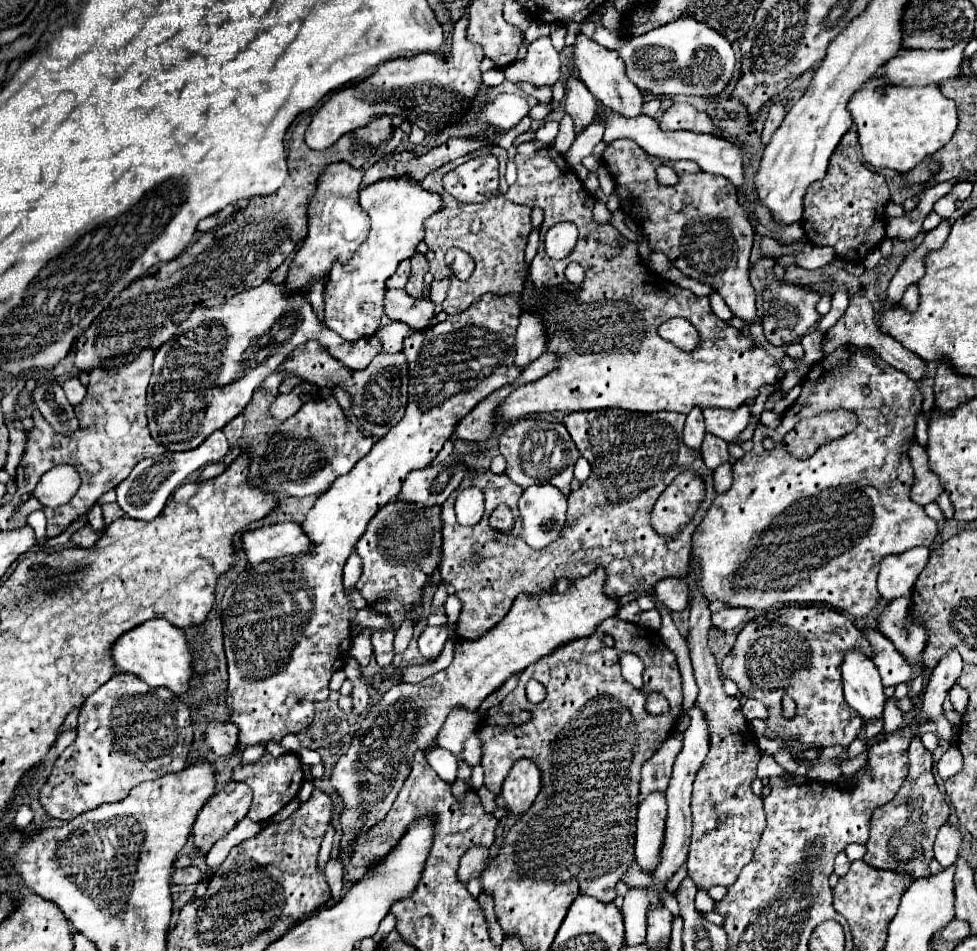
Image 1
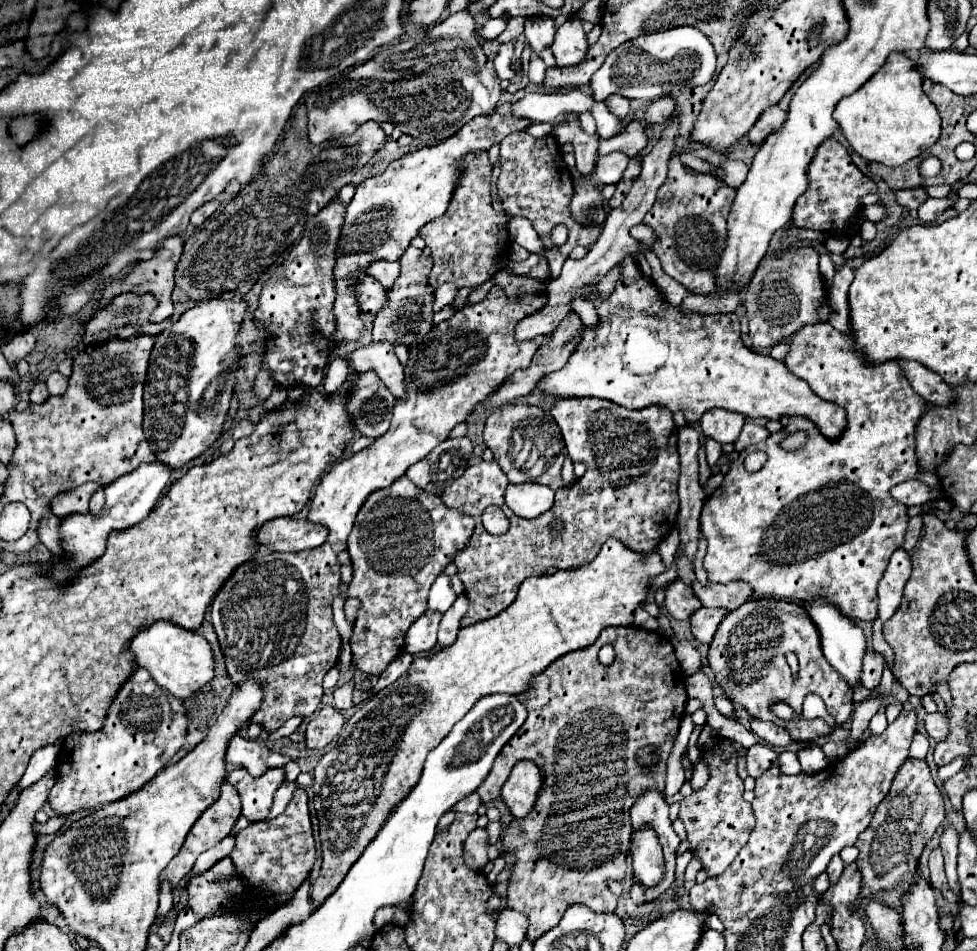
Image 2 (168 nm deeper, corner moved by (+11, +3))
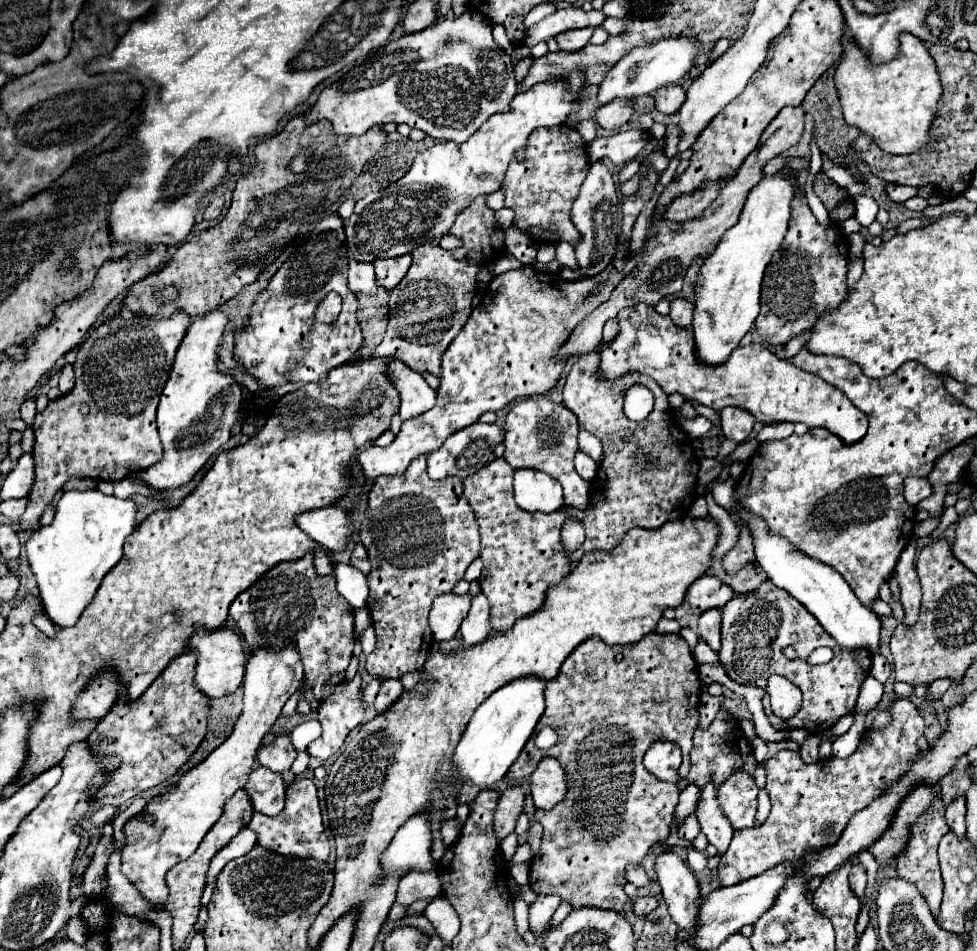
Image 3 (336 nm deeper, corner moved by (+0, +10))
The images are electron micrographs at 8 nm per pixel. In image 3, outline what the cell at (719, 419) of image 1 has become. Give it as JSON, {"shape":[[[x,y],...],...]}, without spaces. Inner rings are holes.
{"shape":[[[726,407],[720,411],[722,415],[722,433],[726,439],[732,439],[736,443],[744,443],[748,439],[748,435],[752,433],[752,427],[756,423],[754,415],[744,411],[744,409],[736,409],[736,407]]]}

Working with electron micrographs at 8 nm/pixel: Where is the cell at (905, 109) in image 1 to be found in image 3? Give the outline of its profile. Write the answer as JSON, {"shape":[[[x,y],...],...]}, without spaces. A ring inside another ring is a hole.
{"shape":[[[850,31],[844,33],[842,45],[844,55],[834,73],[834,85],[842,111],[846,111],[846,123],[858,127],[866,135],[872,135],[882,151],[896,155],[920,151],[920,147],[928,143],[928,131],[936,117],[942,91],[934,59],[926,45],[912,33],[902,33],[898,55],[882,65],[870,61],[870,57],[856,45]]]}

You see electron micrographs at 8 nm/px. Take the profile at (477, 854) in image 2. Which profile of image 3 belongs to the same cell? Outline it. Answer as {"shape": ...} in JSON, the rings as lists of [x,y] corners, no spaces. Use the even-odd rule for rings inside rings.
{"shape":[[[508,787],[498,801],[498,809],[494,813],[494,831],[498,839],[504,839],[516,829],[516,821],[524,811],[524,791],[520,787]]]}

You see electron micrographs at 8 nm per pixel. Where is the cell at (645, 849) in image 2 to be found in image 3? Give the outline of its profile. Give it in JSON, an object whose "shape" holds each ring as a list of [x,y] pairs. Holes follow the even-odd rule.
{"shape":[[[662,853],[656,861],[658,883],[672,919],[682,931],[692,935],[700,911],[700,885],[690,867],[676,853]]]}

